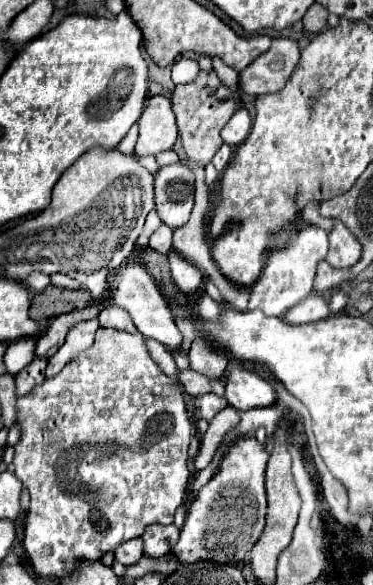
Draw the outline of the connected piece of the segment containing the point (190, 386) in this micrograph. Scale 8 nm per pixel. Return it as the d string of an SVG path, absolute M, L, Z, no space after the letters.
M191 369L177 371L177 379L183 385L185 393L189 393L189 395L201 395L201 393L209 393L209 391L217 393L217 395L223 395L223 389L225 389L225 379L223 377L217 379L217 381L209 381L203 375L197 375Z

